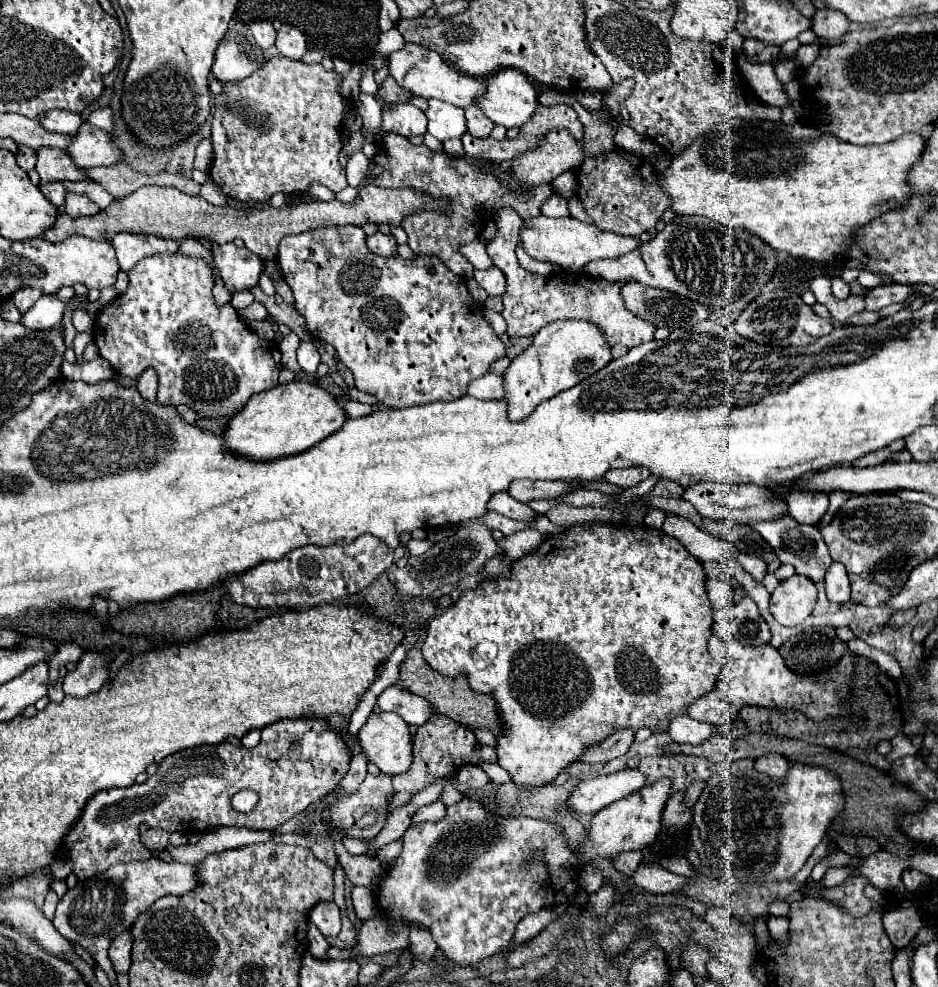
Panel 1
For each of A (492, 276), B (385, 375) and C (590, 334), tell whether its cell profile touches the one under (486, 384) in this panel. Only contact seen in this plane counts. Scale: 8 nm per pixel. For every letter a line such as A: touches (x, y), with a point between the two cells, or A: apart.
A: apart
B: touches (475, 378)
C: touches (503, 387)

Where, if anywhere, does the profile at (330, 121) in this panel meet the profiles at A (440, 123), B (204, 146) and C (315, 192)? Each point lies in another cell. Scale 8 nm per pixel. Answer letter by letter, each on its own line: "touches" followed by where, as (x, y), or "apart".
A: apart
B: touches (212, 156)
C: touches (321, 184)

